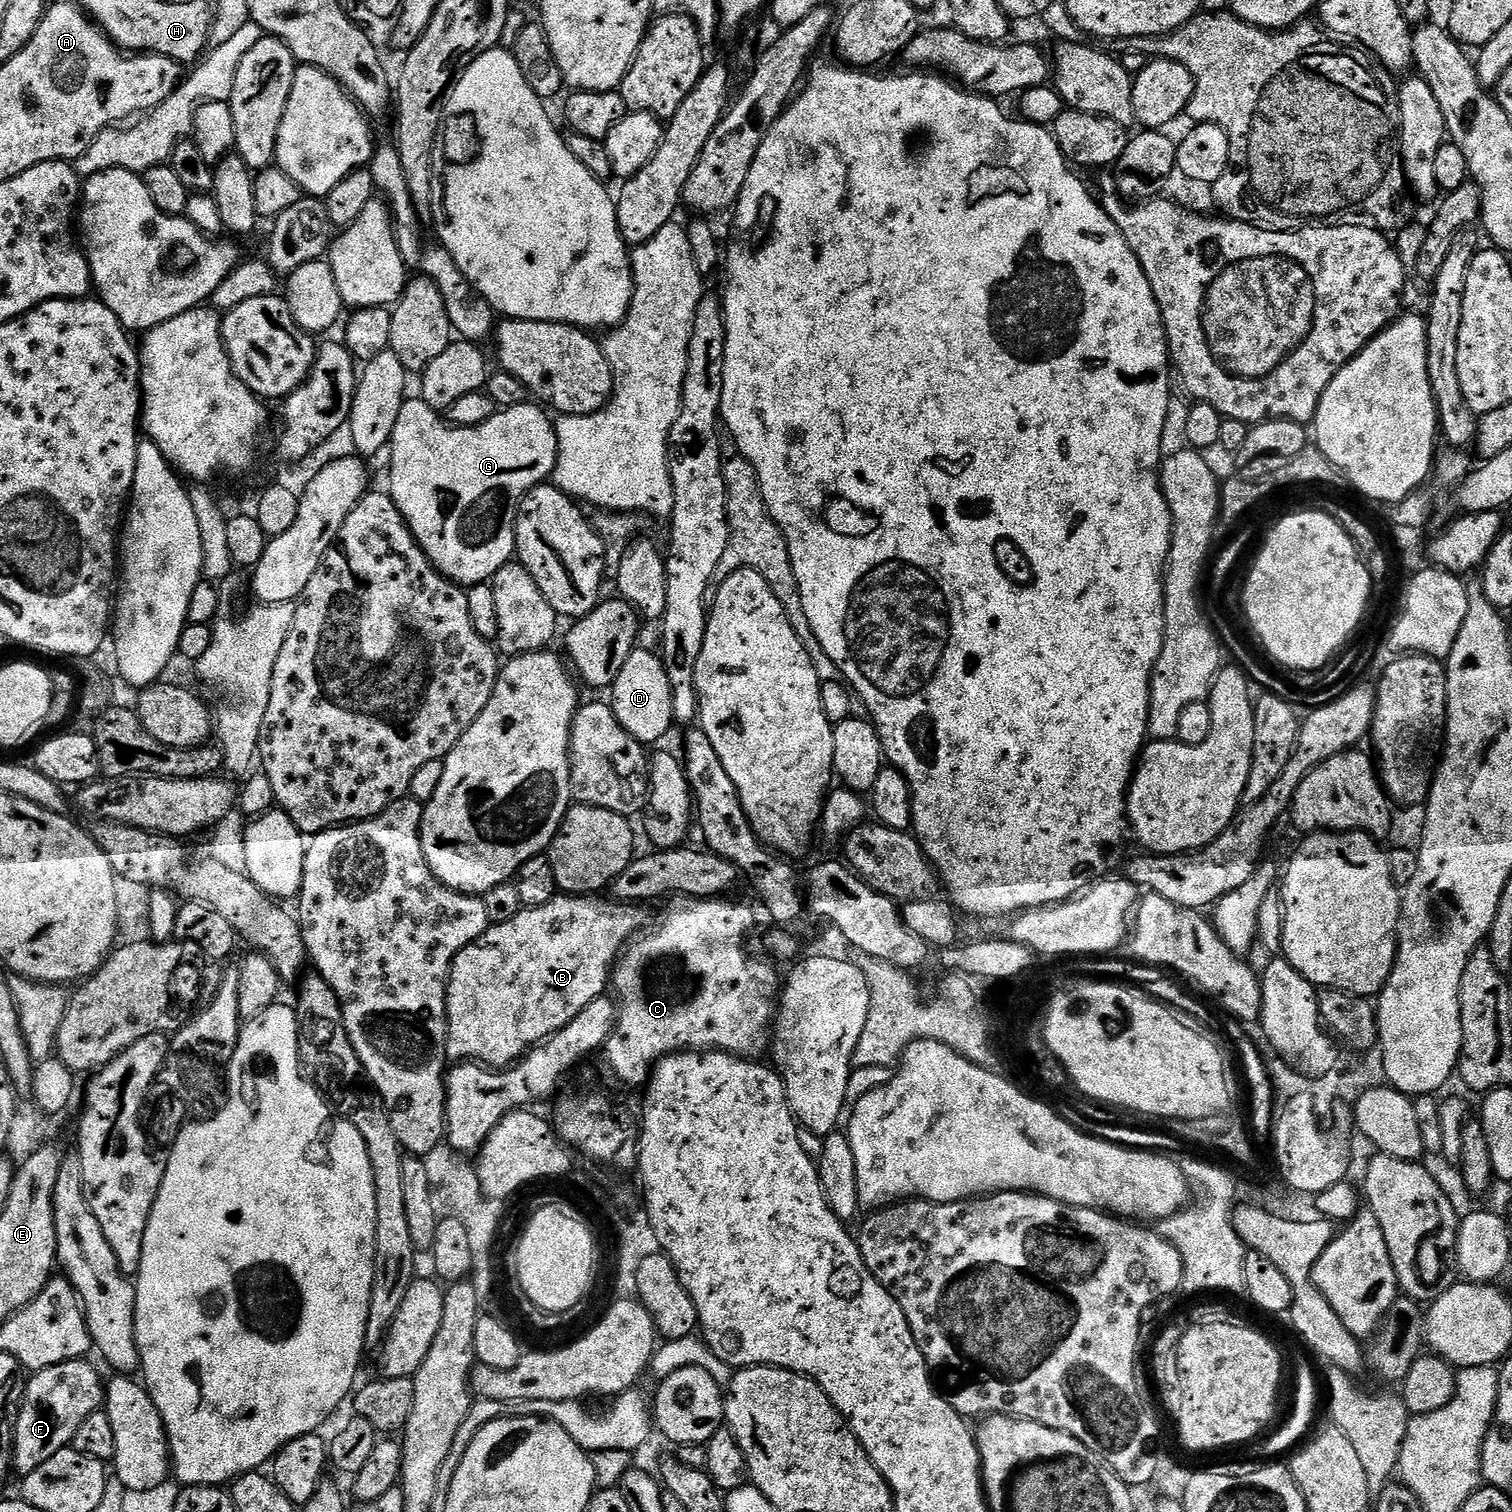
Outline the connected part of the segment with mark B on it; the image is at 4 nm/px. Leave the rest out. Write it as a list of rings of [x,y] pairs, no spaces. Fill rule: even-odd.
[[[558,894],[550,902],[546,902],[542,906],[537,908],[525,908],[523,912],[518,914],[518,918],[513,918],[510,922],[502,922],[501,924],[493,924],[489,927],[488,931],[484,933],[480,939],[474,941],[470,946],[466,946],[458,954],[458,958],[454,962],[452,967],[452,977],[448,980],[448,1058],[452,1062],[472,1062],[476,1061],[485,1066],[491,1066],[497,1070],[503,1070],[516,1063],[522,1056],[525,1055],[533,1046],[539,1045],[541,1042],[548,1039],[549,1036],[556,1035],[556,1032],[562,1030],[566,1027],[573,1018],[576,1017],[582,1010],[586,1010],[586,1006],[590,1006],[590,1002],[594,1002],[598,997],[605,995],[606,989],[604,987],[609,987],[610,981],[614,976],[614,969],[624,951],[628,947],[630,941],[637,934],[643,933],[646,928],[646,923],[644,924],[644,911],[643,907],[637,906],[635,904],[622,904],[619,902],[613,902],[611,899],[605,898],[605,900],[596,900],[600,898],[593,898],[588,894]]]

